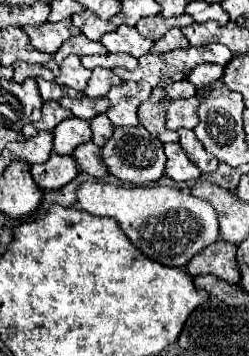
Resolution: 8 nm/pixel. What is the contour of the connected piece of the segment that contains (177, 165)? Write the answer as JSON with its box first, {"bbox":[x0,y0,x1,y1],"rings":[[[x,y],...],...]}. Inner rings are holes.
{"bbox":[164,144,200,182],"rings":[[[164,144],[164,152],[166,152],[166,174],[176,180],[176,182],[186,182],[186,180],[198,180],[200,178],[200,170],[198,166],[194,166],[180,144]]]}

